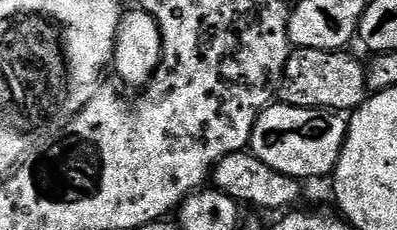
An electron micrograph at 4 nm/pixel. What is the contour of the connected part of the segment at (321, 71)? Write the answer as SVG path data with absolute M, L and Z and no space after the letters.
M296 47L290 51L279 96L284 105L349 112L361 106L368 97L366 69L363 62L355 60L345 50L331 51Z

